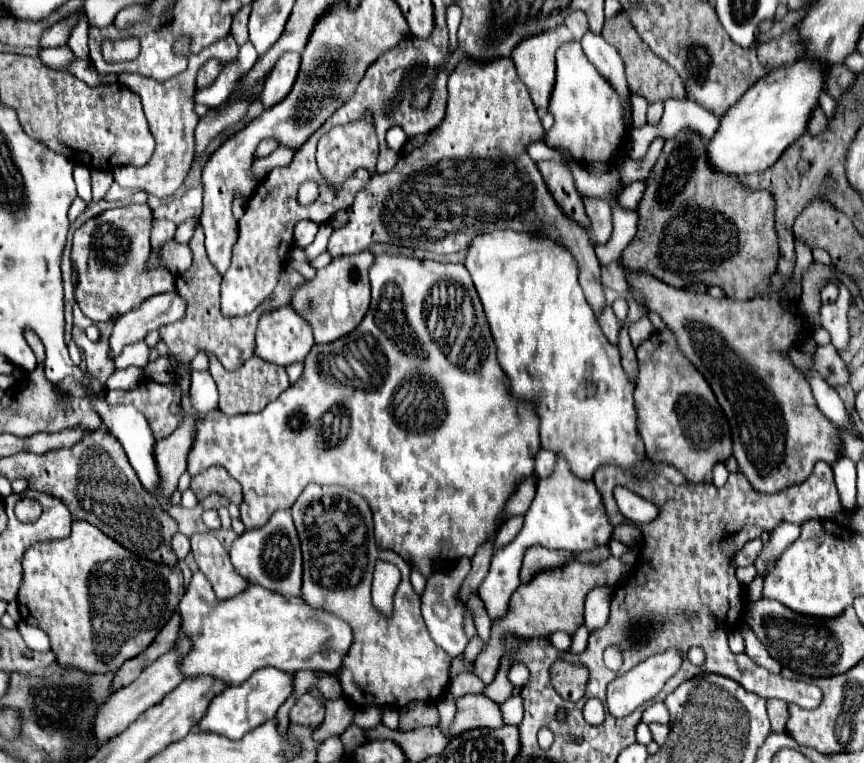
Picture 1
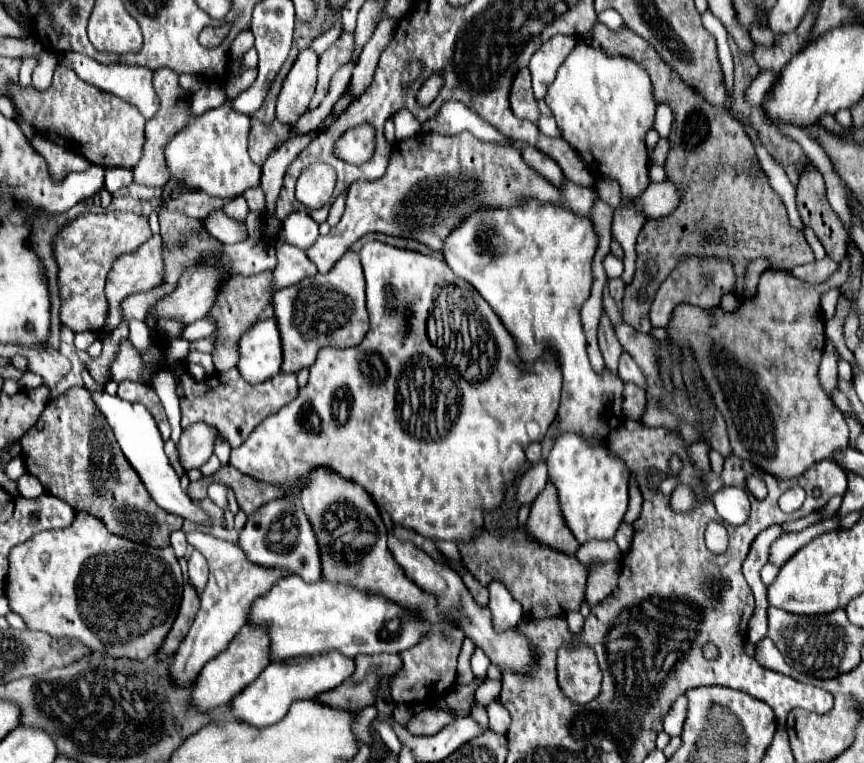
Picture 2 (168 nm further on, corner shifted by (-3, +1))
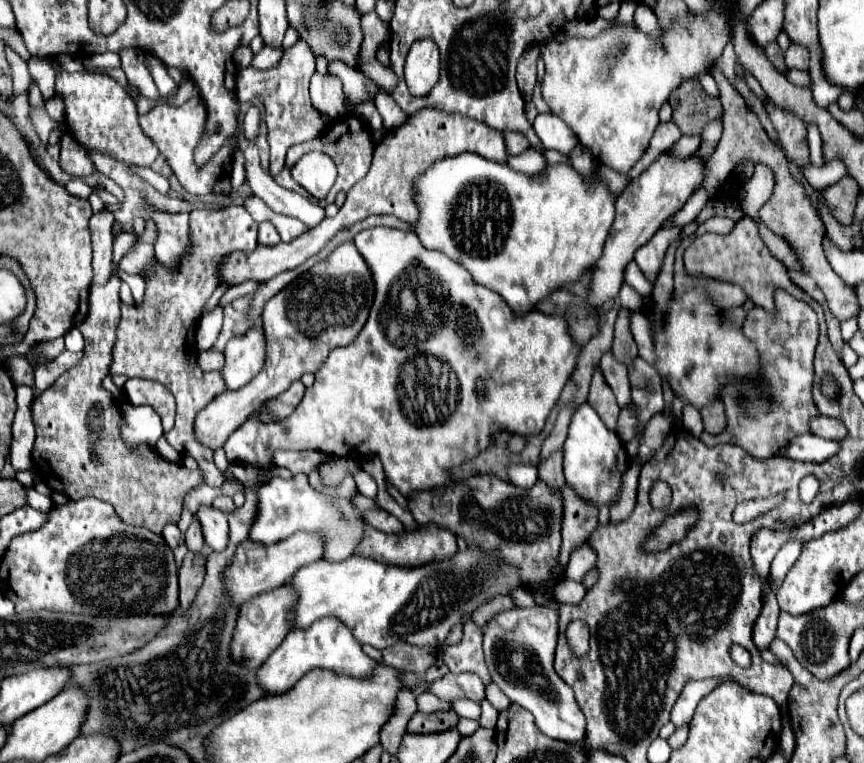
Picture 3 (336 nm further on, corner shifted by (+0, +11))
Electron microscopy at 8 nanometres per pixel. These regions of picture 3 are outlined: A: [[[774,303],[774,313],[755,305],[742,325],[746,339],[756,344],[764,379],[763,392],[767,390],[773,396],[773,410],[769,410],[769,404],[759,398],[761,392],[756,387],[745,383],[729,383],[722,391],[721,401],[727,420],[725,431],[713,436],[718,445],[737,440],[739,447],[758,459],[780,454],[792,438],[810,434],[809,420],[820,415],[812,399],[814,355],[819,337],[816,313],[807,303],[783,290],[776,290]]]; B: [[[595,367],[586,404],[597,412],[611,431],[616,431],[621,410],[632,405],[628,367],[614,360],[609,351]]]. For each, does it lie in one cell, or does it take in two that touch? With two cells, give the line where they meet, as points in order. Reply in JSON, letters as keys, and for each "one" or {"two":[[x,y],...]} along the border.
{"A":"one","B":{"two":[[597,367],[600,369],[604,381],[612,392],[613,398],[620,410]]}}

